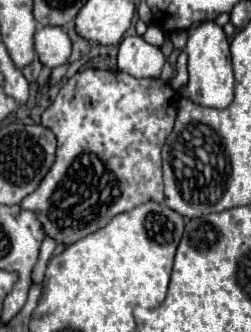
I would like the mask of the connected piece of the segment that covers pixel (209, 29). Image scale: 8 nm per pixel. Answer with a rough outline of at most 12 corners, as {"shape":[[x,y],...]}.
{"shape":[[223,28],[189,30],[189,84],[181,96],[209,108],[233,102]]}

